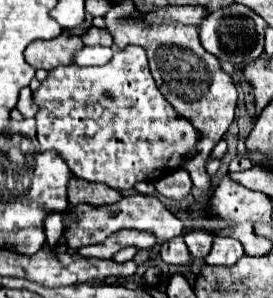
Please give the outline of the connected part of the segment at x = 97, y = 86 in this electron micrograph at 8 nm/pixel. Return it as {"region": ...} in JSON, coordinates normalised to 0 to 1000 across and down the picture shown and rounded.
{"region":[[[491,151],[447,171],[432,164],[410,205],[374,225],[249,218],[176,238],[168,272],[154,272],[147,299],[125,312],[125,339],[139,346],[132,419],[147,500],[220,507],[278,594],[337,614],[381,614],[440,641],[484,634],[505,607],[571,607],[593,587],[645,574],[674,547],[674,513],[689,513],[725,473],[725,446],[696,406],[652,393],[579,305],[542,232],[535,171]]]}

